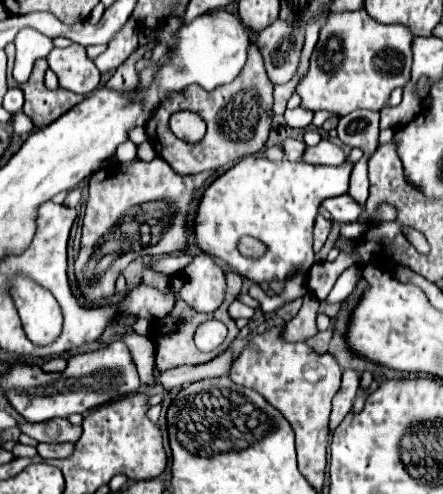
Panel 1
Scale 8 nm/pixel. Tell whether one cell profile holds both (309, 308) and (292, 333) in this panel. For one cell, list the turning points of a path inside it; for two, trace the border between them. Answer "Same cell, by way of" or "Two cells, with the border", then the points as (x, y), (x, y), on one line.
Same cell, by way of (303, 330)

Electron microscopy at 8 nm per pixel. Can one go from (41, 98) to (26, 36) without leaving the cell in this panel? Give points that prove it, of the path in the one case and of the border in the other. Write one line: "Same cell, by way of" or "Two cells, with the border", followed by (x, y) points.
Two cells, with the border (13, 43), (16, 47), (13, 77), (18, 84), (28, 81), (36, 60), (46, 58)

